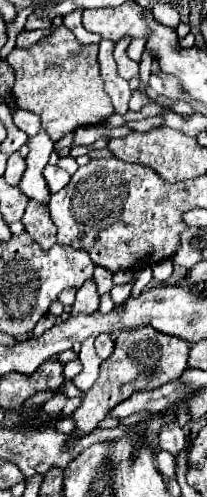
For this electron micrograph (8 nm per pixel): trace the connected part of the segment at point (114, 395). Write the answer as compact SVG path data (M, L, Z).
M150 326L138 330L122 330L116 338L116 348L112 356L106 358L100 366L98 380L84 394L80 408L72 414L76 428L70 436L82 438L82 434L94 432L98 428L98 422L102 422L114 406L130 398L134 392L152 390L180 378L180 374L186 370L188 350L190 344L182 342L182 338L170 338L168 334L162 334Z

